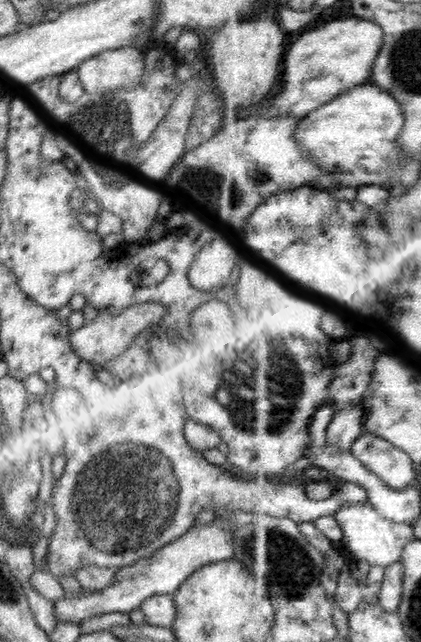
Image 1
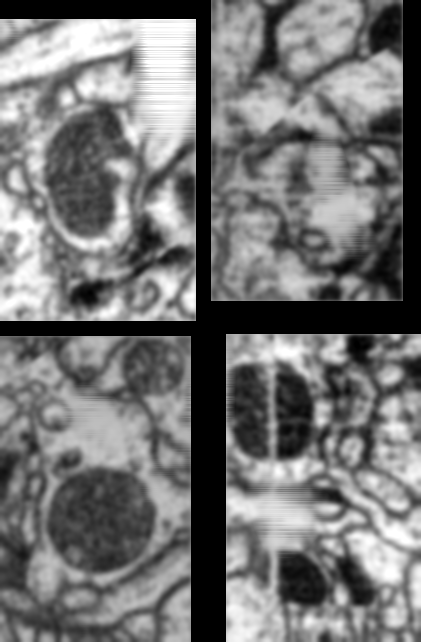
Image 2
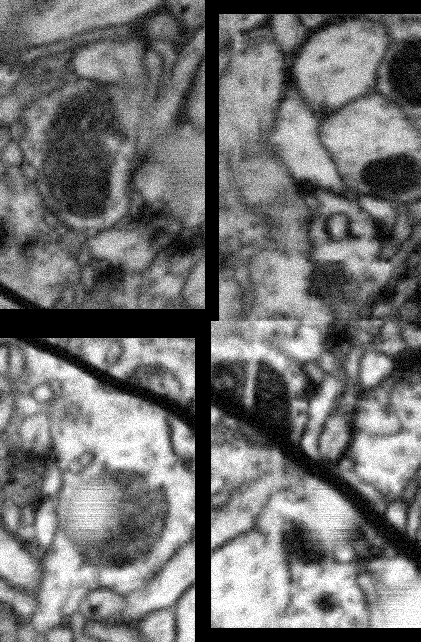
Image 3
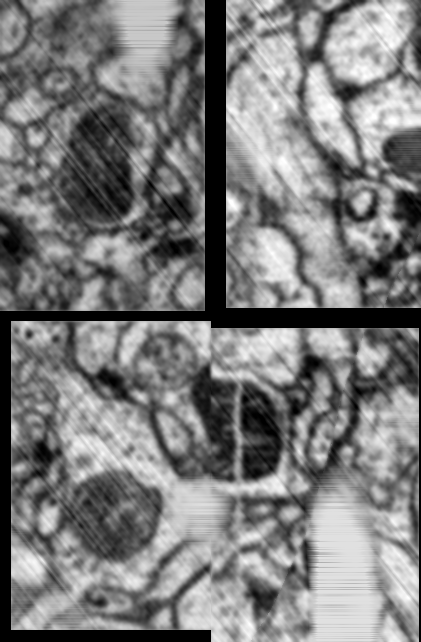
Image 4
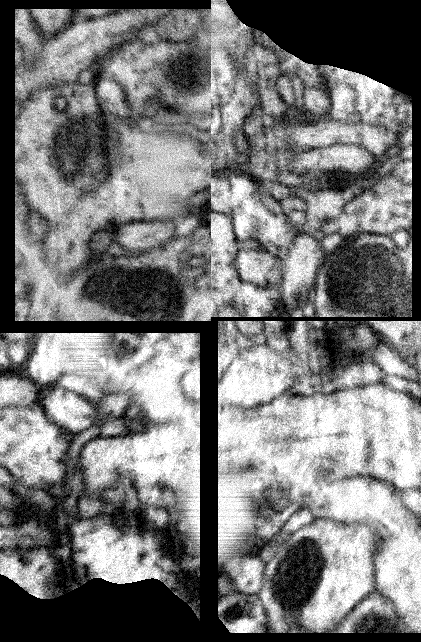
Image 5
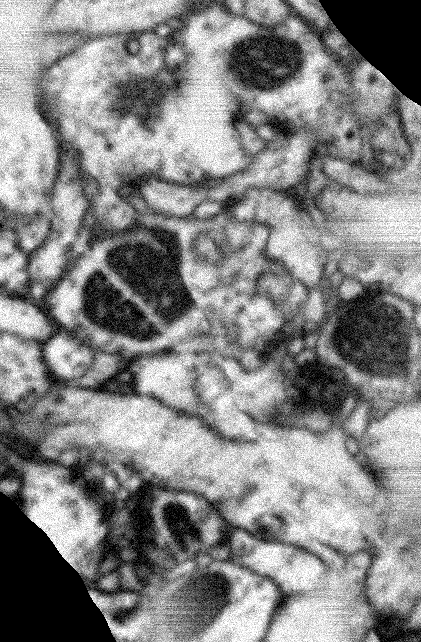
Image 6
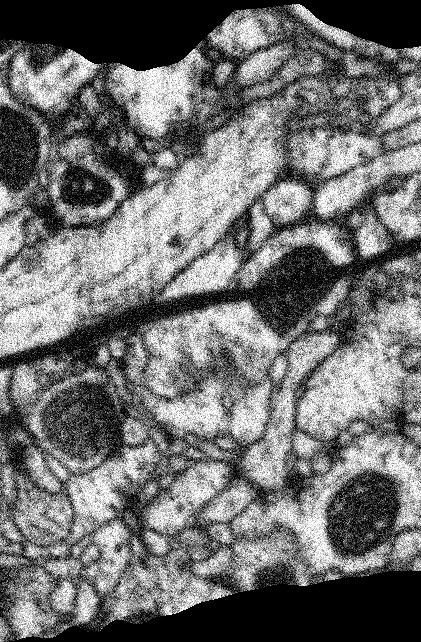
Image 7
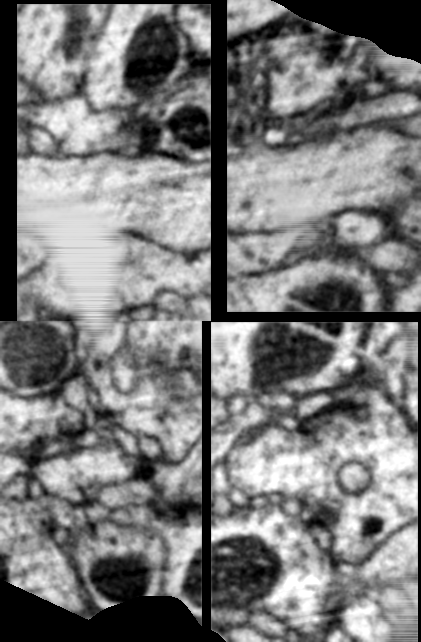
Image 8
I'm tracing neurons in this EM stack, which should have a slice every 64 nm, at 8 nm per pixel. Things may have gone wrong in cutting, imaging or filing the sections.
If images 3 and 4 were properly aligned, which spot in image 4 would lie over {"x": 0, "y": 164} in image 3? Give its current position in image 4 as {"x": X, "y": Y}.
{"x": 17, "y": 167}

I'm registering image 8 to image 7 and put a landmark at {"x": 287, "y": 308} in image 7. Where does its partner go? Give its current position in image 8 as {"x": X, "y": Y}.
{"x": 273, "y": 366}

